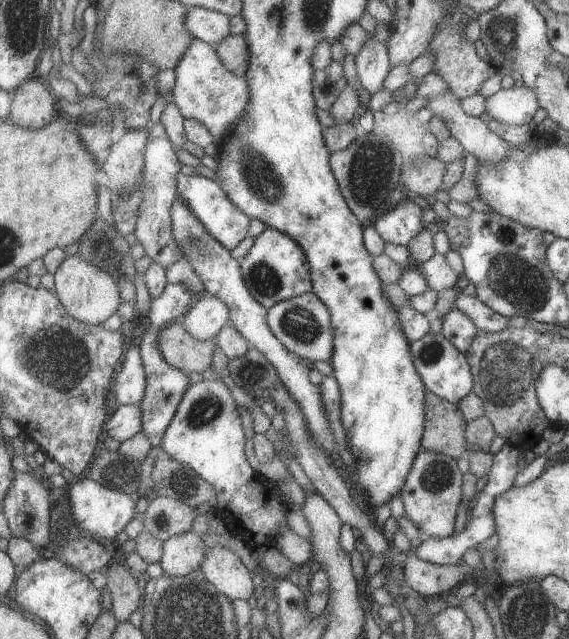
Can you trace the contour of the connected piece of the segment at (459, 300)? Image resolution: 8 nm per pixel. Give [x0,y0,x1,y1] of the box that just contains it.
[453,290,509,332]

